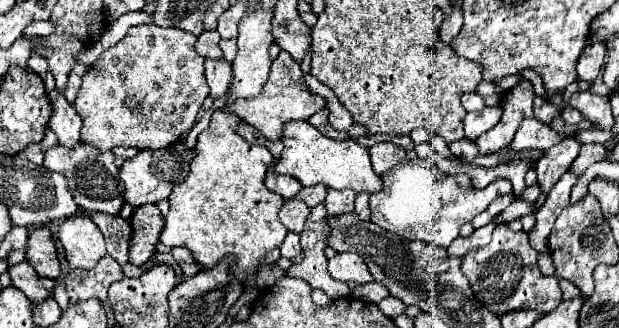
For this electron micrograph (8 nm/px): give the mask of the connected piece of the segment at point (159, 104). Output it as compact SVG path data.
M141 24L129 28L123 40L105 50L85 72L75 98L83 118L81 140L111 150L115 146L165 148L181 140L209 94L203 58L193 48L195 36L177 28Z

